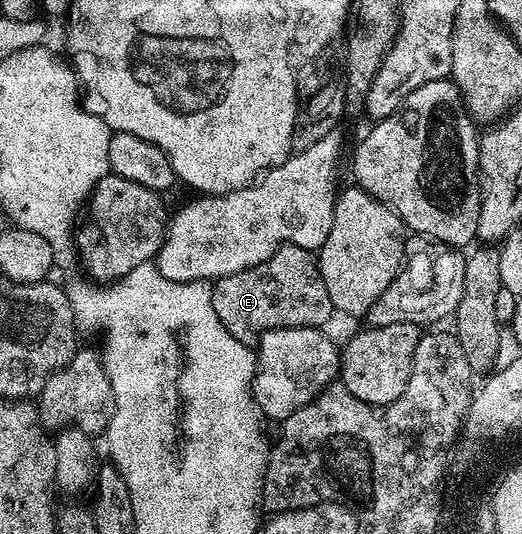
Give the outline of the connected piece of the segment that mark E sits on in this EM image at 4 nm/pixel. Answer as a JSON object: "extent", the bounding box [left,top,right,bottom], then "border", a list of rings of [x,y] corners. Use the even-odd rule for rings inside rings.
{"extent":[212,243,335,345],"border":[[[291,243],[286,244],[272,257],[268,257],[268,261],[217,280],[212,287],[212,305],[224,329],[228,329],[228,333],[232,333],[236,341],[247,345],[257,344],[265,331],[275,331],[281,327],[325,328],[330,315],[335,314],[332,301],[328,297],[328,288],[324,285],[324,277],[318,268],[317,254]]]}

